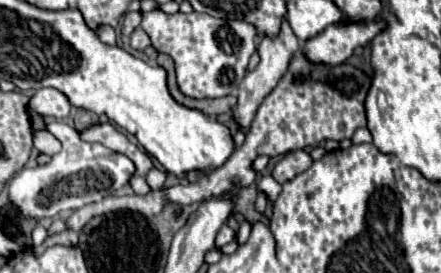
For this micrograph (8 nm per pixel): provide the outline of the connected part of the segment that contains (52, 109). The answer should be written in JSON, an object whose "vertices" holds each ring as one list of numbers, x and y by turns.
{"vertices":[[38,89,32,99,30,99,30,109,40,113,42,117,54,117,54,119,64,119,70,113,70,101,64,93,58,89]]}

